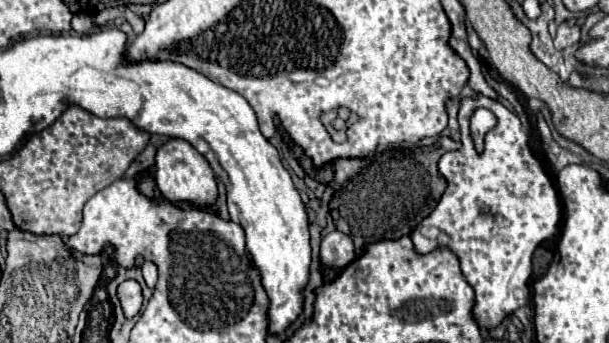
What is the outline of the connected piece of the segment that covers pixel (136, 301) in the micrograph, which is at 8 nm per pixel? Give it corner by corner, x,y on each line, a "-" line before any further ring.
125,281
119,285
119,299
121,299
121,307
125,311
127,317
133,317
139,313
143,297
141,297
141,287
137,281

